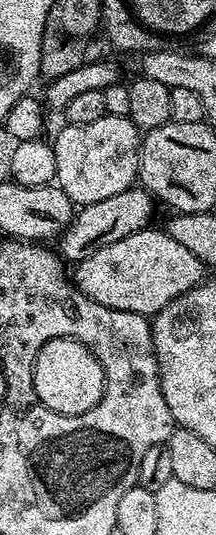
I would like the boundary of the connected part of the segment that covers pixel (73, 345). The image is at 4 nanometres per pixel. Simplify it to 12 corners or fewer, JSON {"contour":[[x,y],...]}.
{"contour":[[70,337],[36,357],[40,401],[85,414],[105,390],[97,357]]}

